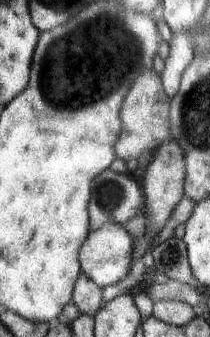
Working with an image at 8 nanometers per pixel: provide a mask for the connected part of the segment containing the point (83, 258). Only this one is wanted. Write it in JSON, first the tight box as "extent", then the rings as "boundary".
{"extent":[80,222,136,288],"boundary":[[[107,222],[91,231],[87,242],[80,248],[80,268],[104,288],[126,278],[132,252],[136,252],[136,240],[130,238],[122,226]]]}

